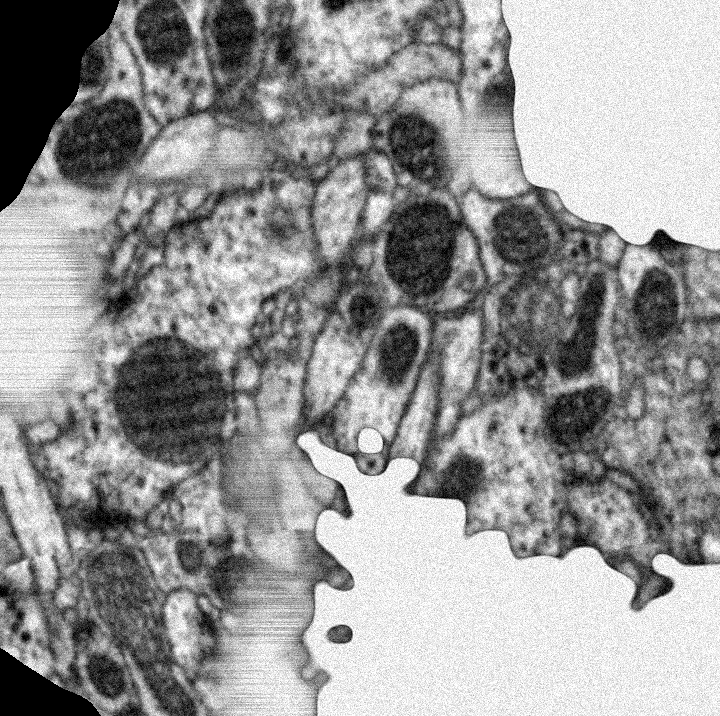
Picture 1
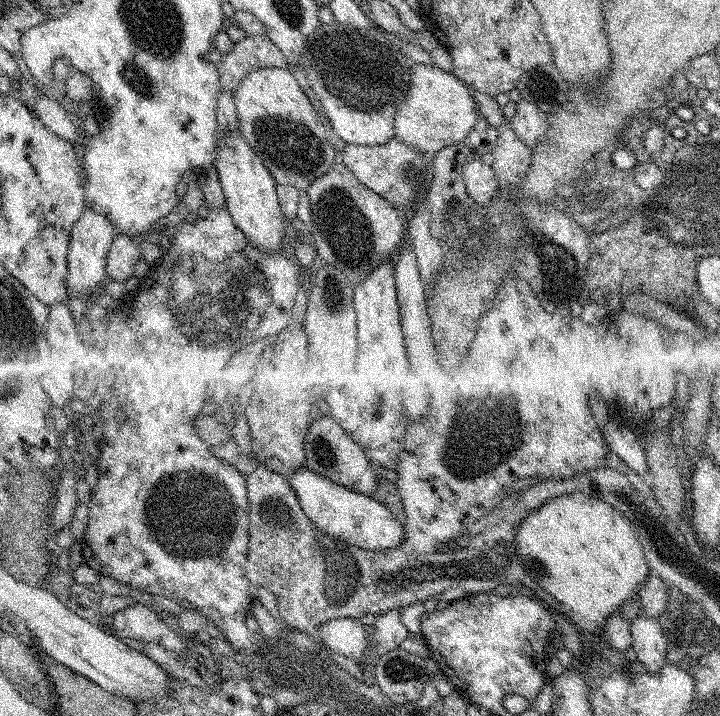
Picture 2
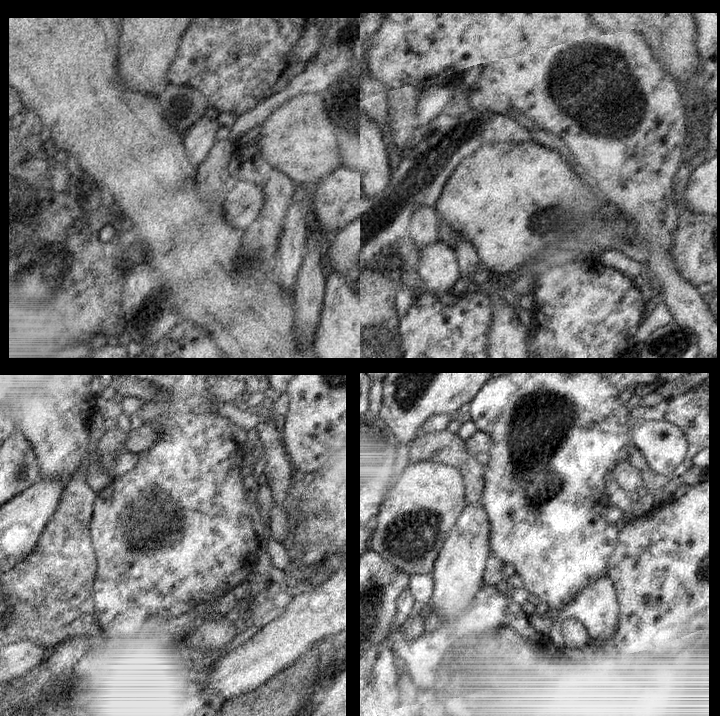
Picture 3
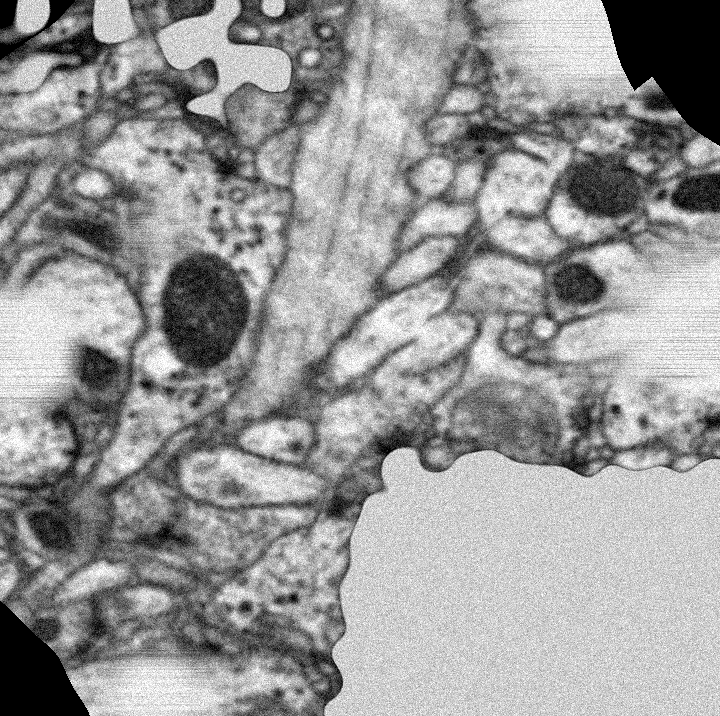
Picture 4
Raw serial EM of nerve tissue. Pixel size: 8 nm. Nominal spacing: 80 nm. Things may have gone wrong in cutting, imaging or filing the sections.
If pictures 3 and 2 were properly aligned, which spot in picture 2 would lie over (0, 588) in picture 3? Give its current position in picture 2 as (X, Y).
(342, 562)

